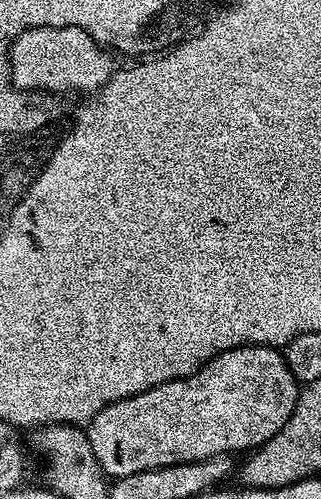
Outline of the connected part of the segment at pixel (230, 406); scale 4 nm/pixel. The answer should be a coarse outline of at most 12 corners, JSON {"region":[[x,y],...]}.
{"region":[[273,347],[109,403],[85,428],[110,477],[281,430],[300,384]]}

